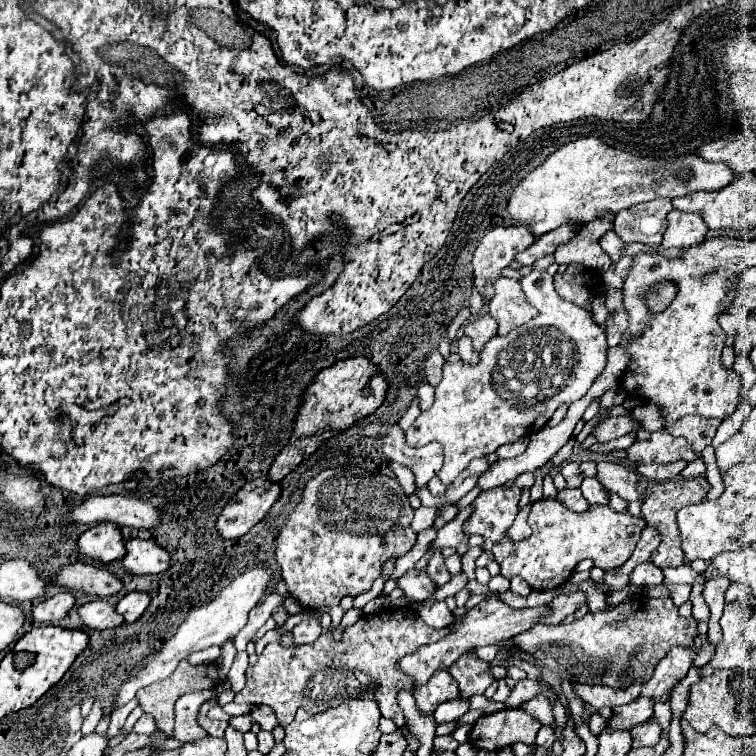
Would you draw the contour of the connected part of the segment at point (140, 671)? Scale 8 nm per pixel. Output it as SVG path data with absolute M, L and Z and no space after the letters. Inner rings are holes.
M253 568L253 570L247 570L243 572L241 576L237 576L215 600L211 600L209 604L205 606L199 606L199 608L193 608L191 614L185 618L185 622L177 628L177 632L167 638L161 646L159 652L155 654L149 654L141 660L141 666L135 670L133 676L129 676L119 692L115 694L113 698L113 710L121 708L123 704L127 704L129 700L135 698L137 690L141 690L143 686L149 686L151 682L157 682L161 678L167 678L173 670L175 670L175 664L179 664L183 658L187 658L191 652L195 650L203 650L207 646L223 646L229 638L233 638L247 622L247 614L253 606L257 606L261 602L261 594L269 582L269 576L271 572L265 570L265 568Z

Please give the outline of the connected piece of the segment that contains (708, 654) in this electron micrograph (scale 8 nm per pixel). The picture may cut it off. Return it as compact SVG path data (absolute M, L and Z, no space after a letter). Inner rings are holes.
M707 640L703 644L703 648L697 652L697 656L695 656L695 660L693 660L693 664L695 666L705 666L709 660L711 660L712 656L715 654L715 647L709 640Z

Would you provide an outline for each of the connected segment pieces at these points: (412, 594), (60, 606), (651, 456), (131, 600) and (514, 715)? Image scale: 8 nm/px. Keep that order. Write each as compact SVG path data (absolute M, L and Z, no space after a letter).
M411 568L401 578L397 578L397 588L401 588L409 600L425 600L435 590L429 576L417 568Z
M61 592L61 594L55 594L51 598L45 598L33 606L33 610L31 610L33 622L37 622L39 626L55 624L63 616L67 616L67 612L71 610L73 604L75 604L75 598L71 592Z
M665 430L651 432L649 440L635 440L629 448L625 448L627 462L635 468L637 464L667 464L675 460L693 462L697 456L687 448L687 442L671 436Z
M129 592L115 604L115 612L121 614L127 624L131 624L145 612L145 608L149 606L149 600L151 598L147 592Z
M505 708L491 716L481 716L469 734L469 742L475 748L499 750L515 742L535 742L539 728L541 722L525 710Z

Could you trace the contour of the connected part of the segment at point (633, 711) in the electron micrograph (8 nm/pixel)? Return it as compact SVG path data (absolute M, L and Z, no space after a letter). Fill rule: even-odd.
M637 696L633 702L629 702L621 708L615 708L615 714L617 716L611 718L609 726L615 730L629 730L635 724L647 722L653 716L653 698Z

